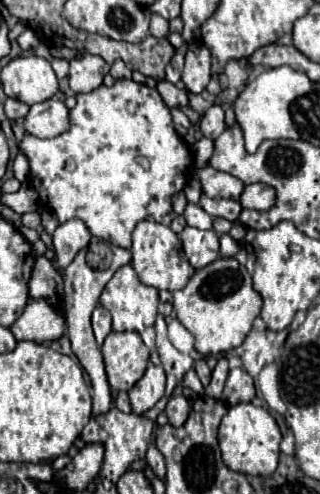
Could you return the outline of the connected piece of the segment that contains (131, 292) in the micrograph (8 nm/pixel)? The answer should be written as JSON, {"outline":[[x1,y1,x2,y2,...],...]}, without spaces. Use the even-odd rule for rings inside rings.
{"outline":[[122,266,112,280,106,284,102,296,100,296,100,304,112,314,112,328,116,332,126,332,126,330,134,330,134,332,142,332,144,328,152,326,158,314,158,290,154,290,152,286,146,286,138,280,136,272,132,266]]}

